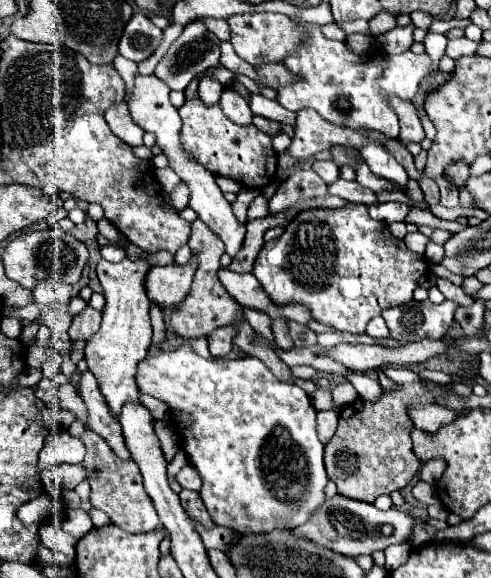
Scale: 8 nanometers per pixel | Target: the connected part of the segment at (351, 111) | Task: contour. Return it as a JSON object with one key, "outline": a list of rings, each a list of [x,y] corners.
{"outline":[[[303,22],[299,24],[309,30],[311,42],[285,58],[283,64],[287,70],[305,78],[279,90],[279,104],[291,112],[313,108],[325,120],[337,126],[371,128],[383,132],[385,136],[399,136],[399,120],[389,106],[389,98],[399,96],[403,100],[411,100],[417,94],[419,82],[431,70],[431,58],[427,54],[417,56],[411,50],[397,56],[357,56],[345,46],[345,42],[327,40],[319,26]]]}

